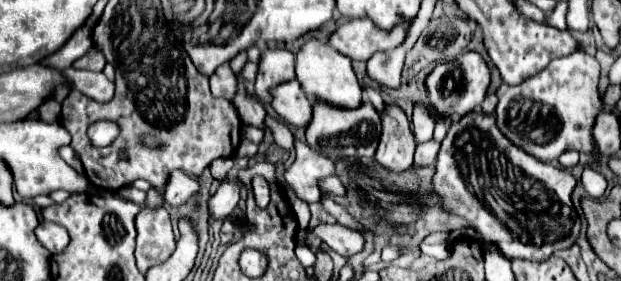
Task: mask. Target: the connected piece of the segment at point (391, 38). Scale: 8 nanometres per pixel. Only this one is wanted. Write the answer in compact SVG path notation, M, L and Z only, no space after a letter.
M356 18L340 24L330 36L330 42L340 54L352 60L366 62L374 52L398 48L406 40L408 30L410 22L402 22L388 32L380 30L378 26L372 26L368 18Z

